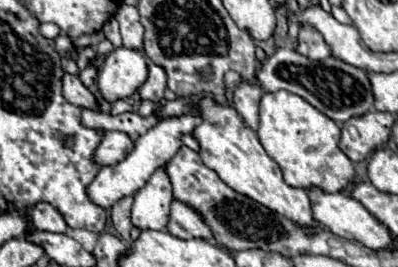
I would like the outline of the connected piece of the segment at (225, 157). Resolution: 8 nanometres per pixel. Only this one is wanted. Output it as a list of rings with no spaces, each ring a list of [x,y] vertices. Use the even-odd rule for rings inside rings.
[[[203,96],[195,108],[203,122],[195,126],[191,136],[199,142],[199,154],[203,164],[215,170],[219,178],[225,184],[229,184],[235,192],[249,196],[251,200],[267,206],[273,212],[283,214],[285,218],[301,226],[311,226],[313,216],[307,192],[303,188],[293,188],[285,184],[285,180],[281,178],[281,170],[277,170],[277,162],[273,162],[273,158],[267,156],[263,146],[257,142],[255,130],[243,124],[237,110],[215,102],[211,96]]]

